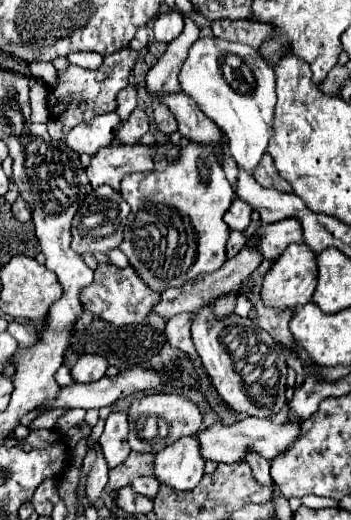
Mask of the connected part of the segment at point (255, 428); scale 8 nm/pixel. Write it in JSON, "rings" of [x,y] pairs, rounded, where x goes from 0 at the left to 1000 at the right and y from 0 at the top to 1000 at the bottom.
{"rings":[[[812,777],[801,792],[783,796],[778,804],[698,804],[658,819],[607,815],[567,835],[567,846],[573,846],[573,877],[584,885],[670,892],[670,888],[687,888],[709,869],[726,869],[761,885],[778,885],[795,873],[812,873],[812,865],[823,865],[823,858],[835,858],[835,850],[852,838],[858,838],[858,812],[823,808],[823,777]]]}

